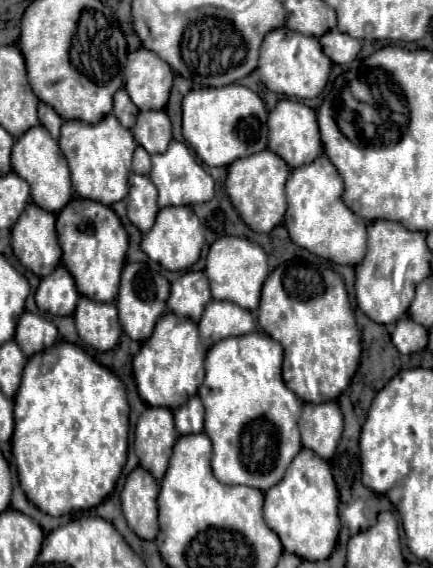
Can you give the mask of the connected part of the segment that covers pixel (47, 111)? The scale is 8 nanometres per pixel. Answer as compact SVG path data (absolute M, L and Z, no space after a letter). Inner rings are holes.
M39 103L39 121L41 121L41 125L43 125L55 139L59 137L59 129L61 129L63 119L55 113L55 109L53 109L51 105Z

